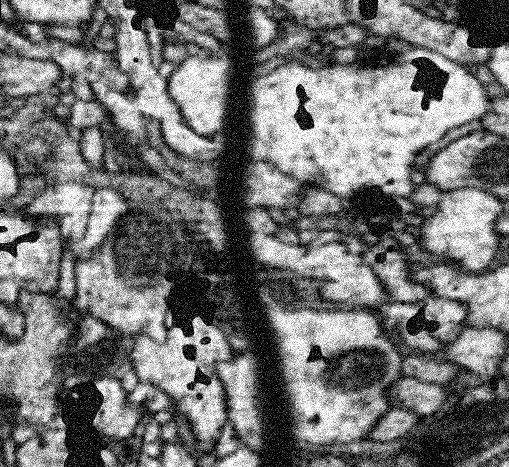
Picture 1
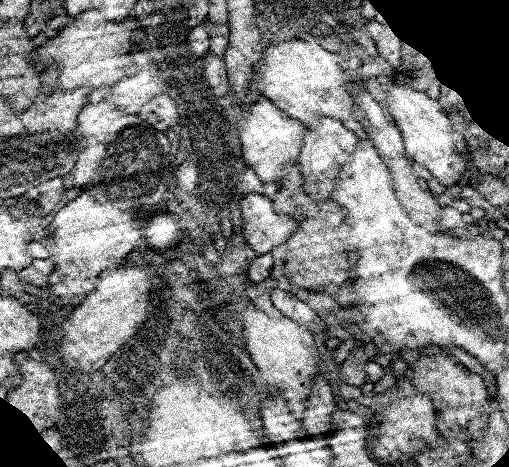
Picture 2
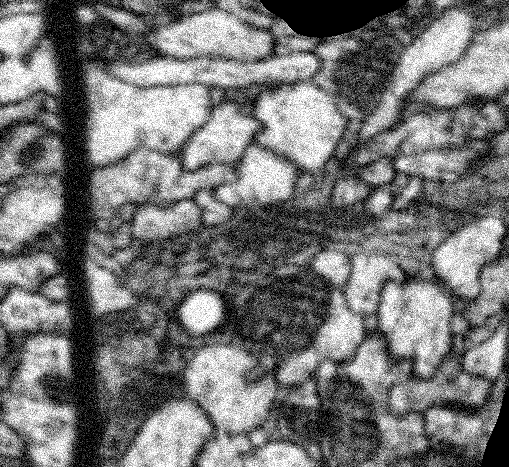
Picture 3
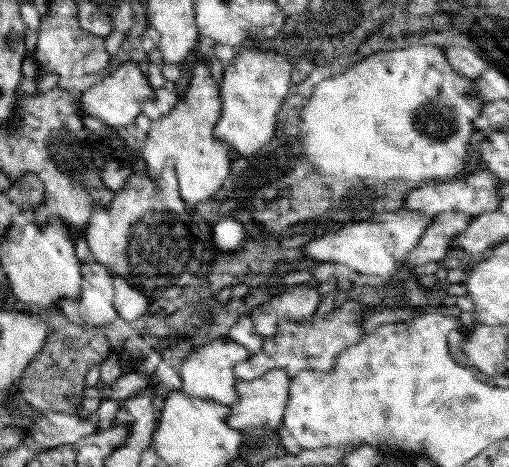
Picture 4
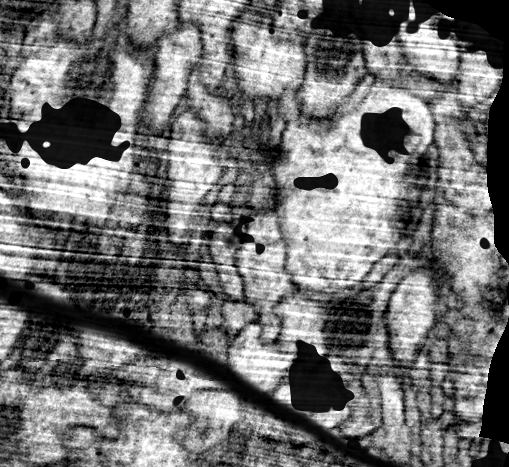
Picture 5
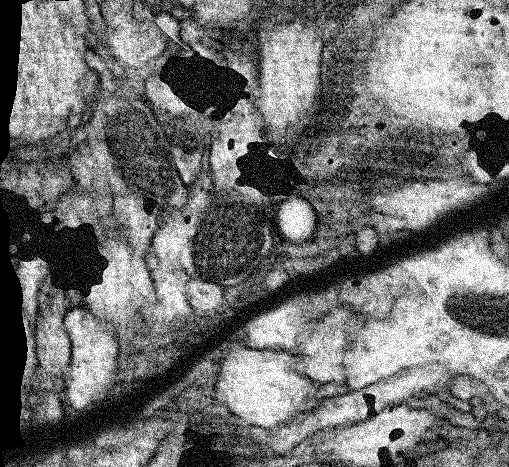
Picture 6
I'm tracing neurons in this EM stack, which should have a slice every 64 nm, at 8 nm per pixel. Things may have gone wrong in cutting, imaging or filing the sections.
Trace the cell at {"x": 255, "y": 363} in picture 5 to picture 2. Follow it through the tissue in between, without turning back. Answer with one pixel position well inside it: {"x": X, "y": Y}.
{"x": 272, "y": 141}

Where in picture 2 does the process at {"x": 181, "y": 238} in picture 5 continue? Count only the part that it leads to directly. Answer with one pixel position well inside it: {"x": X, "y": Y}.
{"x": 285, "y": 353}

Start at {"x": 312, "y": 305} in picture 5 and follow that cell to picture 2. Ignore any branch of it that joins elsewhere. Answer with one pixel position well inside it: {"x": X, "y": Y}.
{"x": 328, "y": 149}

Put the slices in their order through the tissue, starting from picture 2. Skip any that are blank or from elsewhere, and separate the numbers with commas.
2, 6, 3, 4, 1, 5

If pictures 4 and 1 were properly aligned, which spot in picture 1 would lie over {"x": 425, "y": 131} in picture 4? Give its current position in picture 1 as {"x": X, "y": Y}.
{"x": 354, "y": 358}

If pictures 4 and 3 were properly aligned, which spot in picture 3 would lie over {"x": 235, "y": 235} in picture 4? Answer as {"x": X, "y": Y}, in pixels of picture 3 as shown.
{"x": 193, "y": 309}

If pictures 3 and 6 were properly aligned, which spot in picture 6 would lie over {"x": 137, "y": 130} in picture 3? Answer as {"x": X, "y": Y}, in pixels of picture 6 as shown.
{"x": 393, "y": 326}

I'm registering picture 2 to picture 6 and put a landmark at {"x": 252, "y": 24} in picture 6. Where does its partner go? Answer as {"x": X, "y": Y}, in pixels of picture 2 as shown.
{"x": 40, "y": 332}

